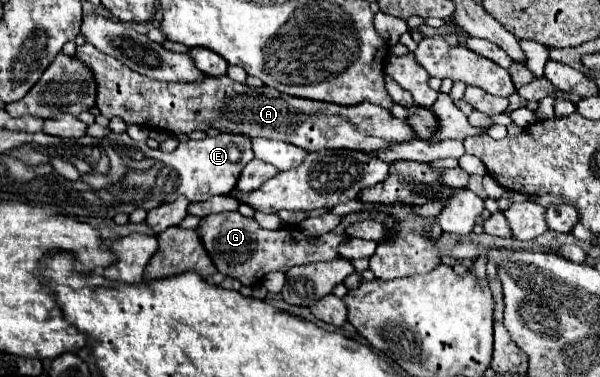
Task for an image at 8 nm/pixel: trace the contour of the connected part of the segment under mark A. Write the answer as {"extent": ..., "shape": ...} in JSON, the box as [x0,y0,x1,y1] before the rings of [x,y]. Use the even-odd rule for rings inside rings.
{"extent":[76,42,414,152],"shape":[[[88,42],[78,46],[76,58],[88,64],[98,82],[98,102],[96,106],[106,118],[120,116],[126,124],[140,124],[148,128],[158,128],[172,132],[176,136],[190,134],[196,130],[216,128],[218,132],[242,134],[248,138],[270,138],[294,144],[308,152],[318,152],[322,148],[338,150],[362,150],[376,152],[392,144],[414,140],[414,130],[400,118],[392,116],[390,110],[372,104],[360,102],[354,106],[338,106],[330,102],[294,98],[282,94],[274,88],[262,86],[252,88],[238,84],[228,76],[206,76],[202,82],[160,82],[136,74],[118,58],[102,54],[96,46]]]}

